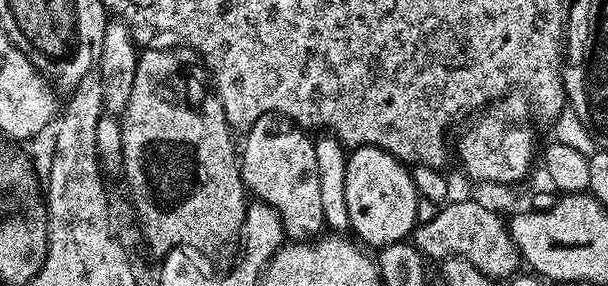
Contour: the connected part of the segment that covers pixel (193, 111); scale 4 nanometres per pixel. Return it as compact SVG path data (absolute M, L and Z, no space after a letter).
M191 48L184 49L148 49L139 54L136 59L136 70L134 71L134 87L130 91L130 103L124 108L122 120L120 121L120 130L122 131L122 174L124 181L128 184L128 197L132 200L132 209L140 216L140 233L144 236L144 241L148 244L150 252L160 259L171 249L183 245L196 249L201 249L204 253L216 253L219 249L224 249L232 240L241 236L241 229L244 225L244 216L246 215L247 205L250 200L243 183L243 177L240 174L240 161L238 160L238 145L232 142L232 133L228 130L230 117L224 112L223 105L197 54Z

